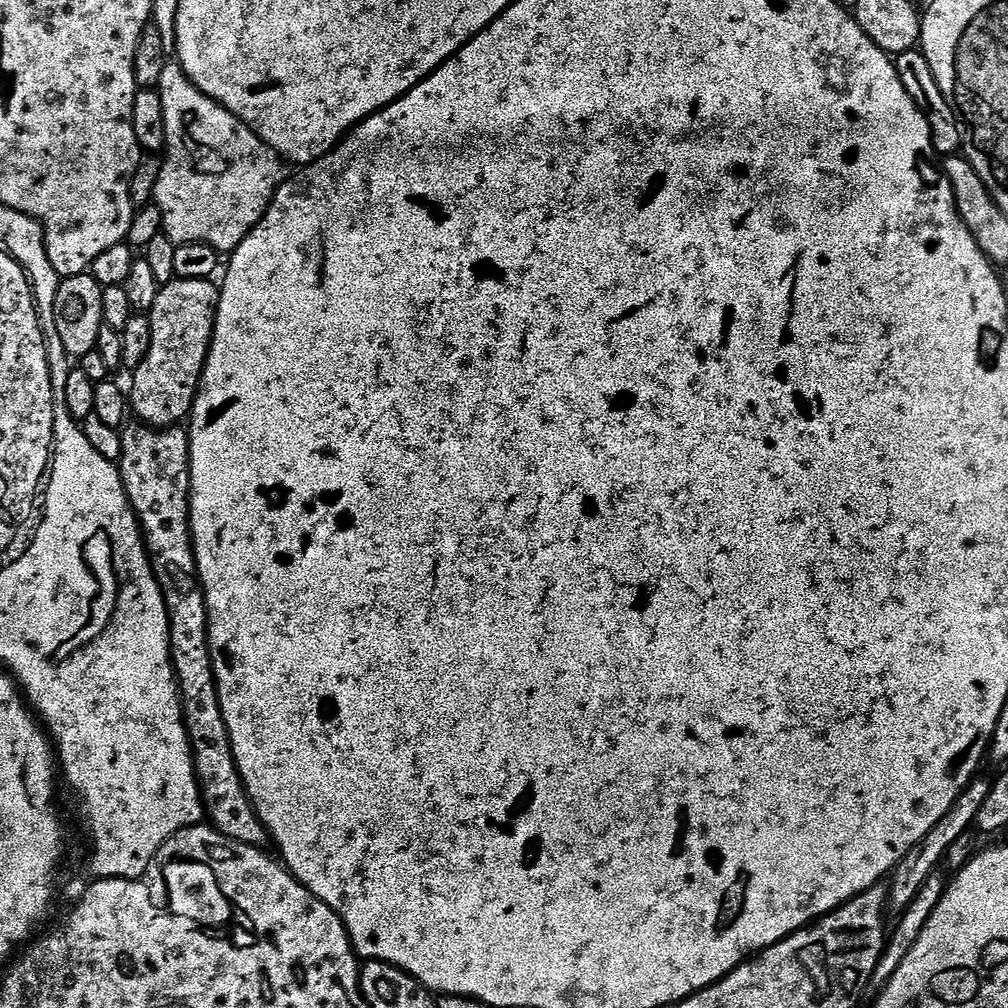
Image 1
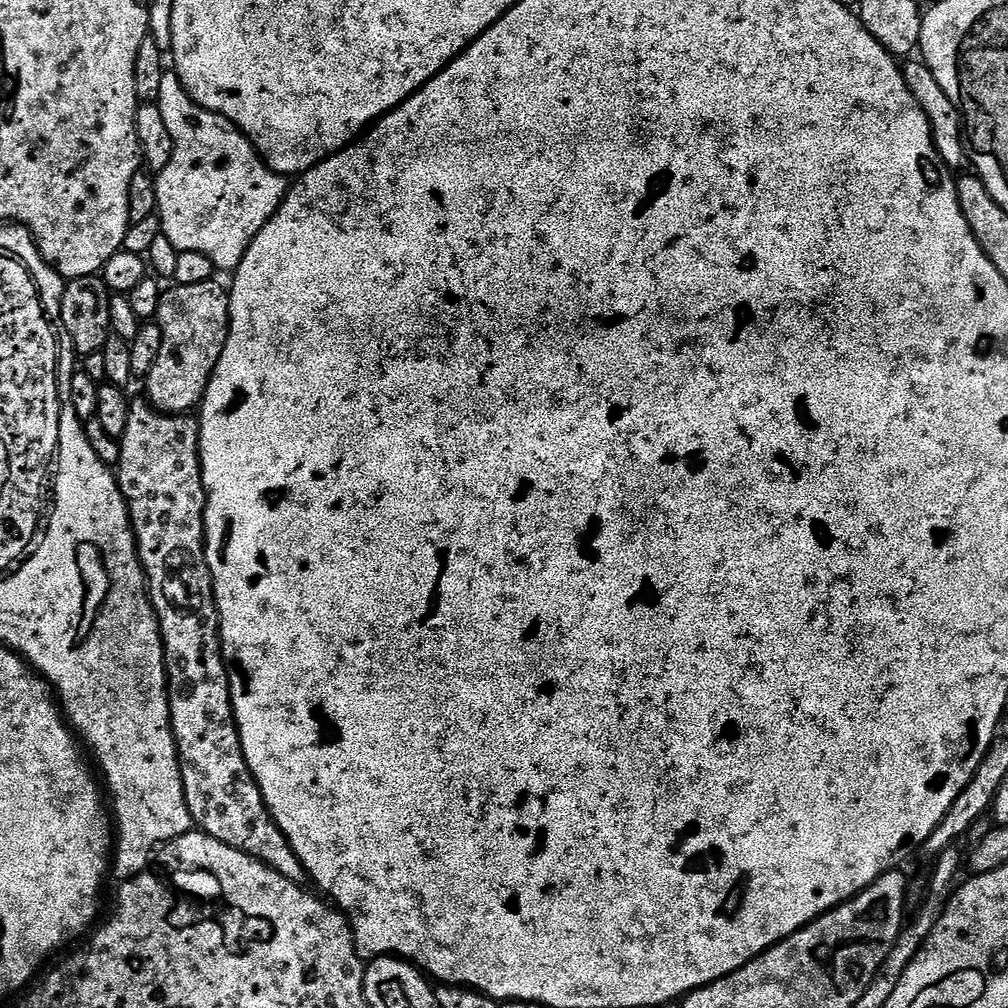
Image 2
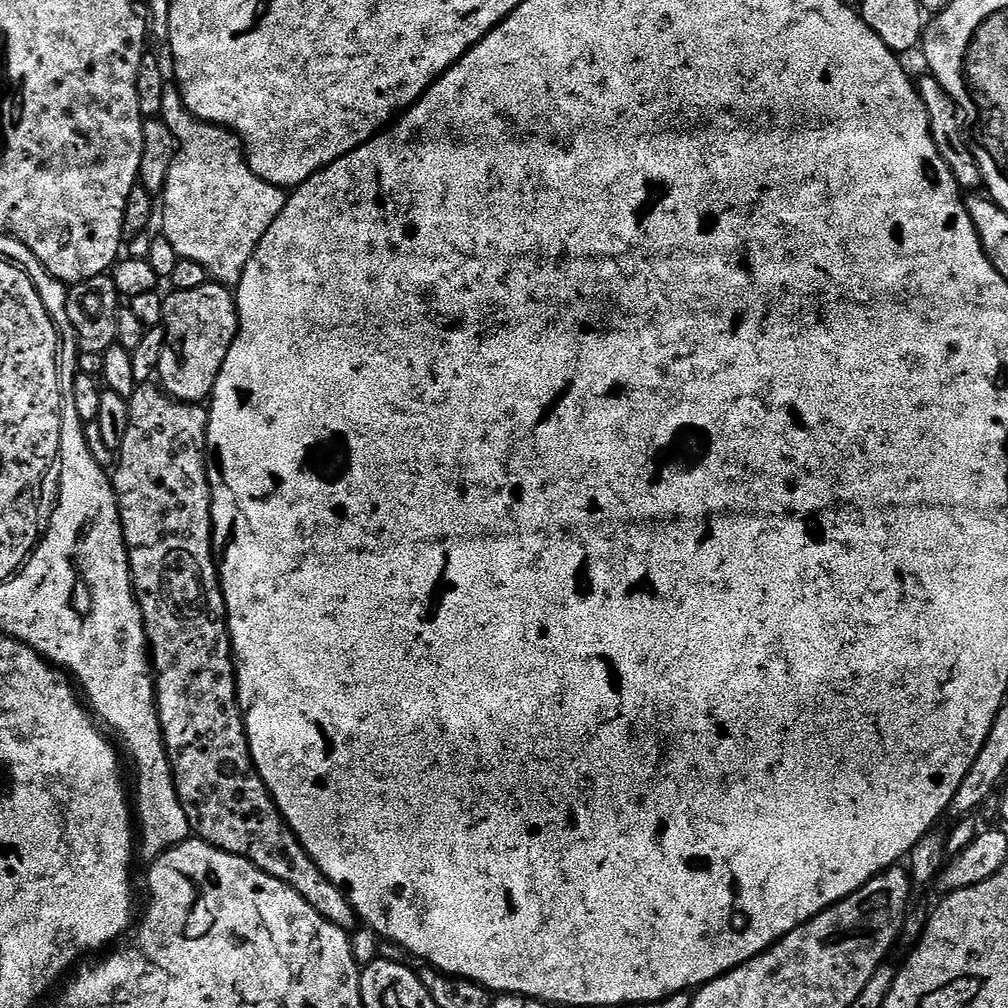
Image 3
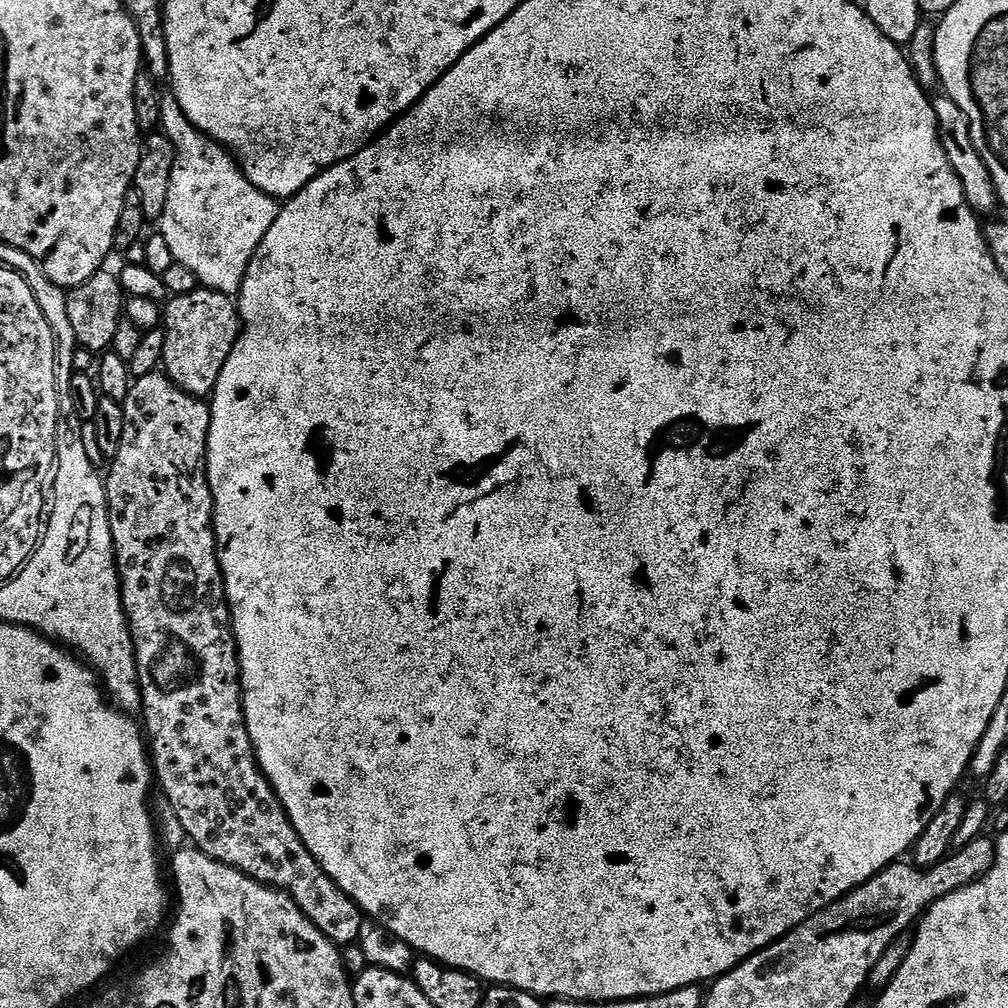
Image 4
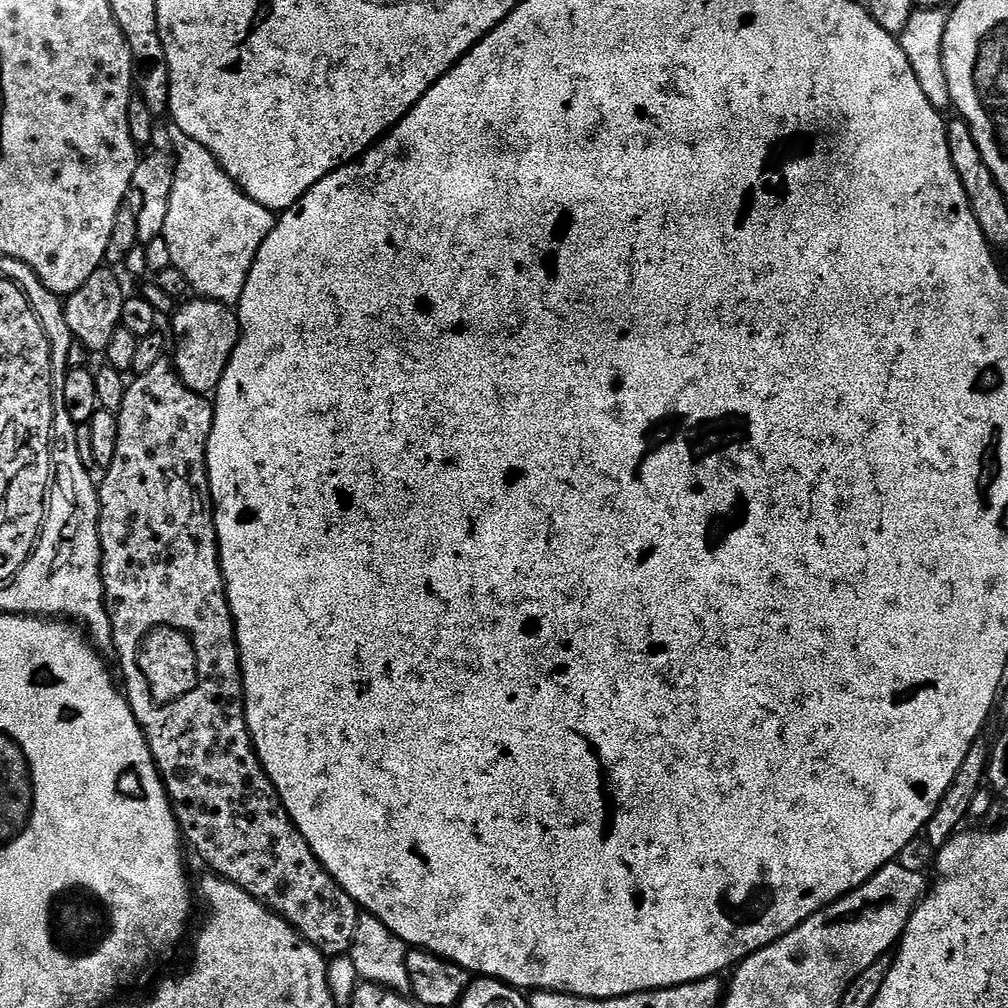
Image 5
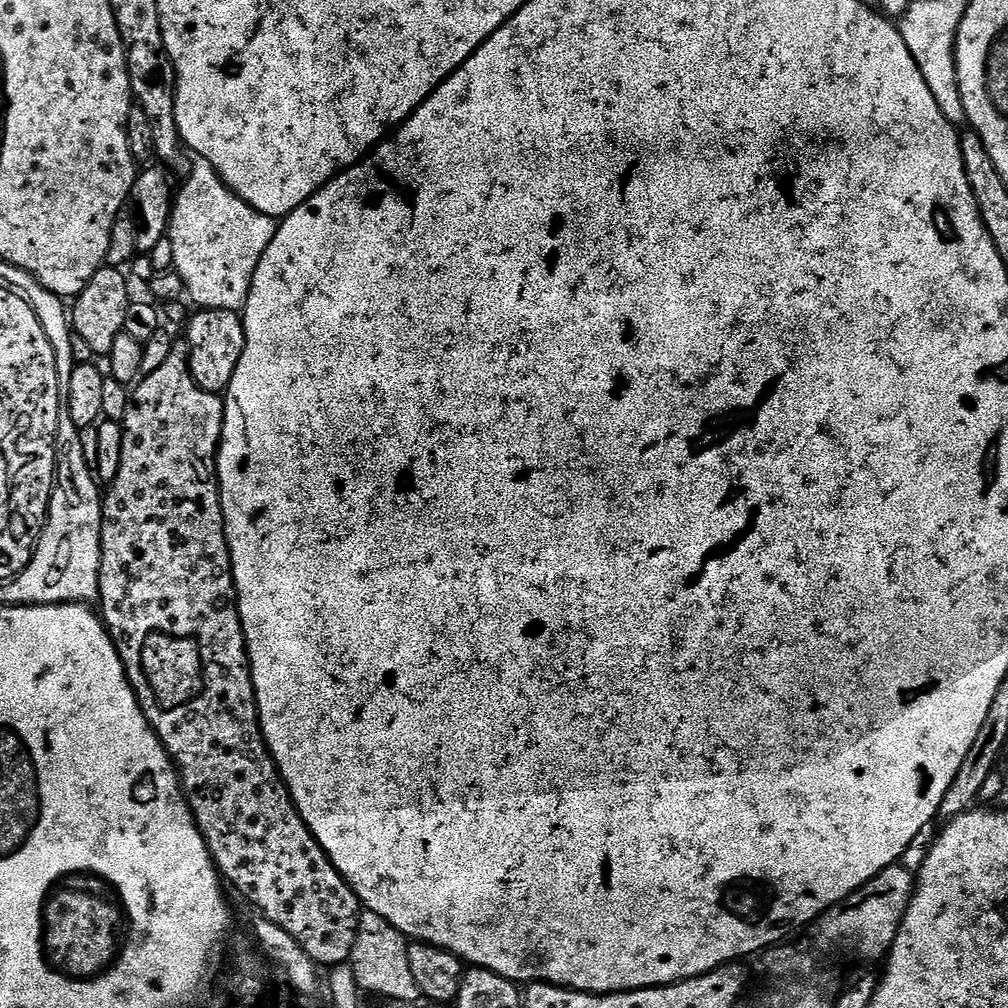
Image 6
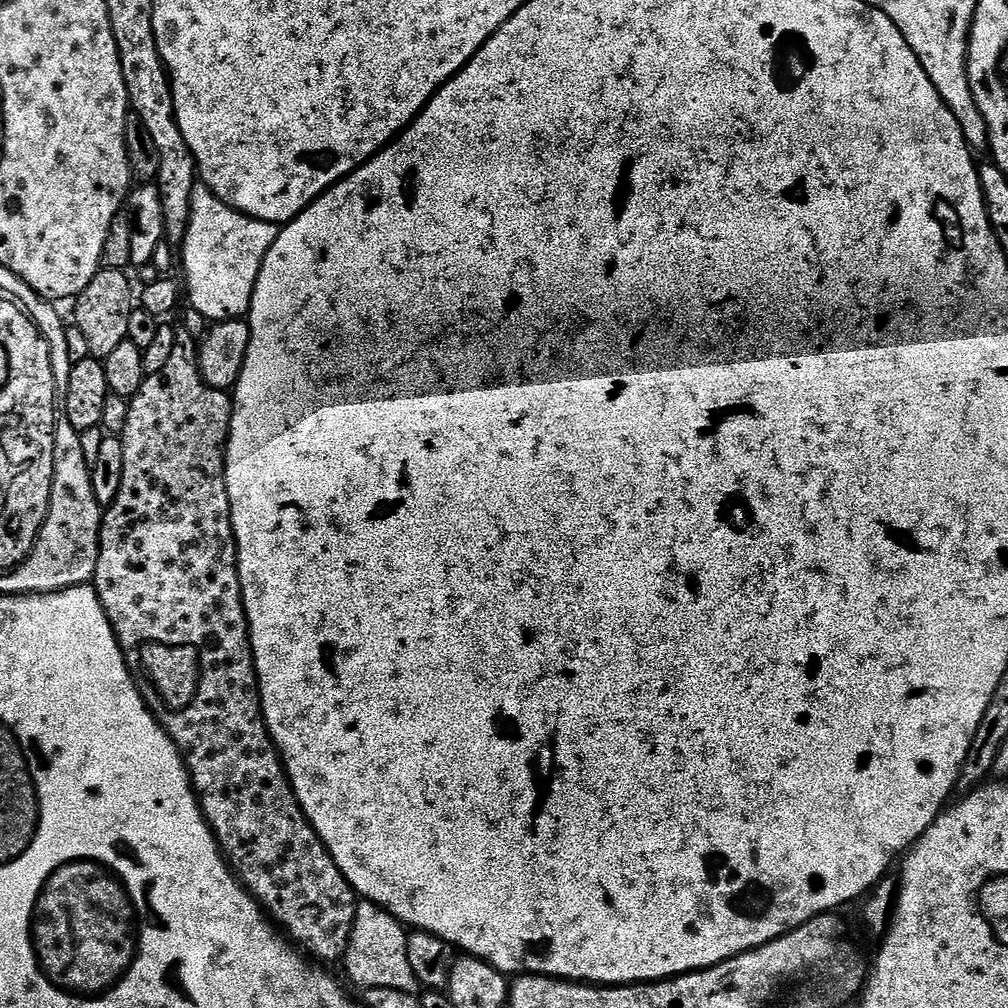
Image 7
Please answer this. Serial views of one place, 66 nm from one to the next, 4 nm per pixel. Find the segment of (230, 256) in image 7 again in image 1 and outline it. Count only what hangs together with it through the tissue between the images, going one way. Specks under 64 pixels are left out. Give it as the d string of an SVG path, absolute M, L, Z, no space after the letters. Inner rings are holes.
M169 62L162 70L158 91L166 122L166 151L162 156L154 202L162 210L163 233L175 245L205 240L215 246L217 252L231 254L248 237L250 230L258 226L276 189L284 183L285 161L245 120L240 120L220 101L206 95L179 62Z

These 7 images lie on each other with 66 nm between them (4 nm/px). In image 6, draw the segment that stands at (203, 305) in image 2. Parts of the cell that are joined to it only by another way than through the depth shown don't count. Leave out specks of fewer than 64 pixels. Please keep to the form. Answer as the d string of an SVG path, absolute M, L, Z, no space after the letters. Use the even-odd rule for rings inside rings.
M213 308L200 310L188 320L186 329L188 370L194 382L198 382L198 386L202 386L202 390L207 392L227 392L230 378L234 378L234 370L238 370L238 358L242 358L242 350L246 346L246 330L241 313Z

